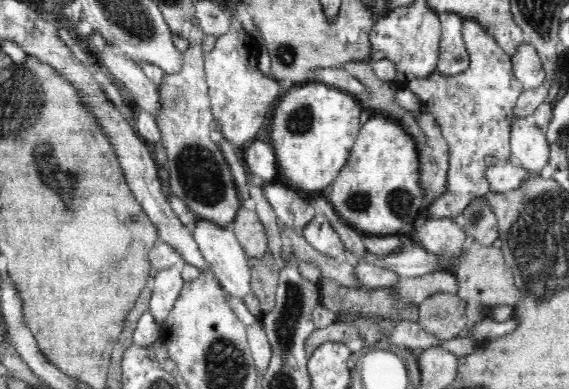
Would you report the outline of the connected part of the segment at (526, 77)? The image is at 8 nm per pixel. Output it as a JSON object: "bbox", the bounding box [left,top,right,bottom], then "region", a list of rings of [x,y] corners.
{"bbox":[511,42,547,90],"region":[[[524,42],[518,52],[511,57],[512,71],[524,86],[523,90],[539,88],[547,78],[546,71],[537,50],[529,42]]]}

